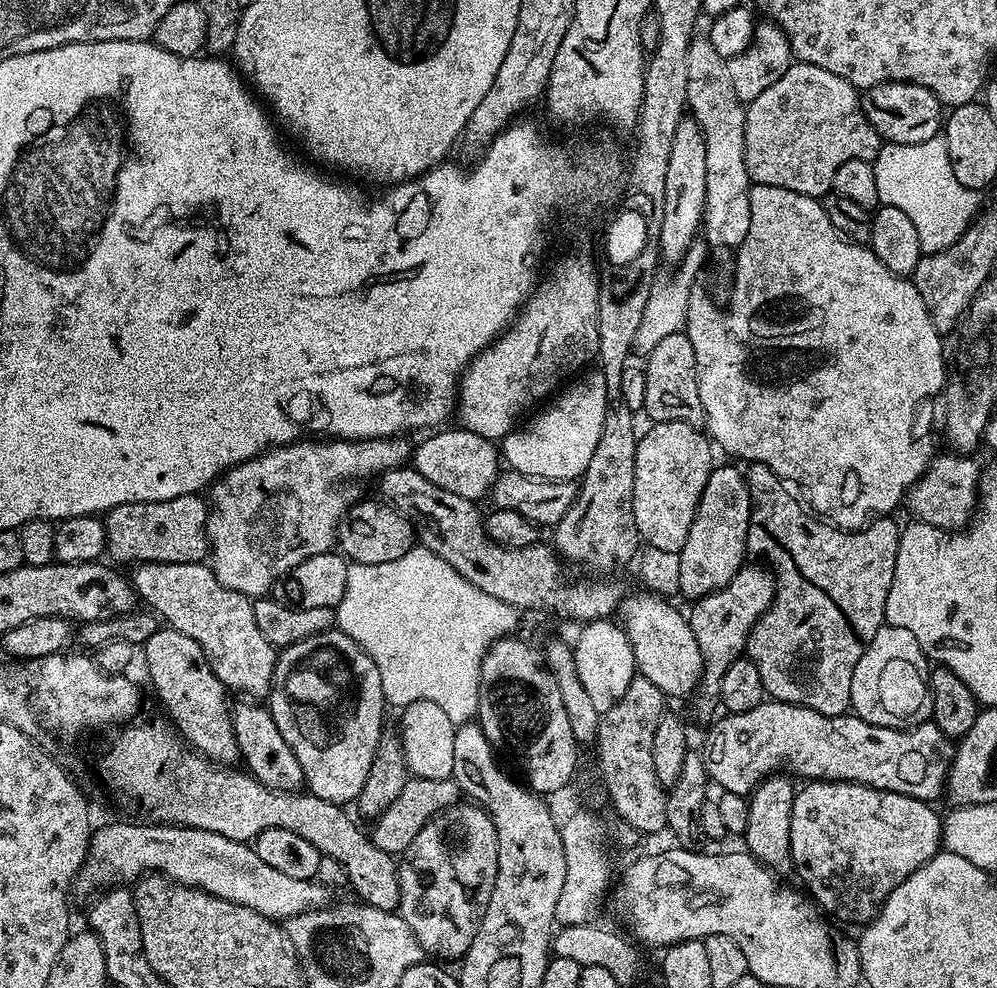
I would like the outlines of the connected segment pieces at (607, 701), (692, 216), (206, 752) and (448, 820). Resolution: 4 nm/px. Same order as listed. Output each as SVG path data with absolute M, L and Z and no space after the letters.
M611 619L590 620L581 628L584 629L581 630L580 637L574 640L572 650L574 666L578 666L578 679L586 689L586 694L590 694L594 701L594 710L603 714L610 710L610 706L614 706L614 702L618 702L618 698L622 698L622 694L626 694L630 682L638 674L634 650L623 627Z
M683 118L674 134L674 146L670 146L670 166L666 166L666 194L662 198L662 222L660 223L660 258L665 265L676 266L698 240L704 223L706 202L706 142L696 121Z
M162 626L150 634L142 646L142 652L148 676L152 679L152 688L161 706L168 711L167 719L177 733L201 756L225 766L235 765L241 757L238 742L234 738L233 705L228 704L230 692L216 677L214 670L210 670L210 662L206 654L202 654L202 646L198 646L194 638Z
M457 802L431 816L418 830L414 842L404 849L398 860L400 870L400 906L398 915L410 926L414 938L424 947L429 957L459 961L470 950L478 926L490 906L490 894L494 890L494 878L498 874L498 834L485 809L475 802Z

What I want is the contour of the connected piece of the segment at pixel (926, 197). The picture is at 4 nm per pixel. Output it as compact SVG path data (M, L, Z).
M943 135L913 144L885 143L872 161L874 178L878 178L878 198L883 206L894 206L914 222L918 234L918 246L923 255L946 250L972 225L977 215L977 193L962 186L954 178L950 166L950 154L946 150Z

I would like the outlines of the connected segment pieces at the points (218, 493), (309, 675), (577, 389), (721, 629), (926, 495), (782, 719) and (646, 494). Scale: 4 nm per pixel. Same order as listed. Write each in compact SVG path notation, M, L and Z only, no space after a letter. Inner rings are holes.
M301 438L291 444L273 446L267 452L261 452L253 460L247 460L241 464L227 469L211 485L210 511L208 513L208 539L210 541L210 567L212 573L222 582L222 586L230 586L230 590L238 590L242 595L249 598L264 598L269 595L272 587L279 585L306 558L314 558L314 554L333 551L338 540L340 522L344 518L346 503L344 496L340 493L340 480L364 480L367 476L379 477L389 468L398 468L407 465L410 460L410 444L404 438L385 438L383 440L338 440L335 438Z
M329 630L281 647L266 707L302 766L307 791L326 802L351 805L366 786L374 750L386 728L382 678L358 642L345 632Z
M599 370L587 372L573 379L547 405L545 412L537 411L529 424L521 423L504 437L502 460L511 471L543 480L575 481L583 477L586 466L590 466L594 446L598 446L598 438L602 438L602 418L606 418L608 405L606 378Z
M751 566L740 568L738 574L734 574L734 578L730 578L730 582L726 582L726 586L722 586L716 592L695 601L691 605L692 612L687 613L688 625L690 630L694 630L694 642L698 642L698 650L702 656L702 666L704 667L700 672L698 691L694 696L696 708L700 712L708 712L712 707L717 707L720 699L722 674L726 674L726 670L730 670L730 662L741 659L745 655L748 639L758 618L772 605L772 599L776 593L776 582L773 573L767 567L764 568L751 568Z
M947 454L929 459L928 469L921 474L911 486L908 487L906 497L906 509L912 515L913 521L929 524L935 528L945 528L947 532L967 529L977 507L978 489L980 486L981 465L972 461L973 457L968 454Z
M769 699L754 706L754 710L728 712L708 732L708 745L702 748L704 765L709 781L724 792L733 792L747 797L763 780L783 770L797 772L808 782L817 780L845 780L848 784L864 784L868 788L886 790L894 794L906 794L915 800L936 802L945 791L948 772L952 769L954 755L953 737L942 734L931 722L919 724L917 728L883 728L866 722L855 714L827 716L818 710L803 708L797 704L784 704Z
M656 422L651 427L636 441L634 522L647 547L680 552L714 467L714 448L701 429L686 422Z

